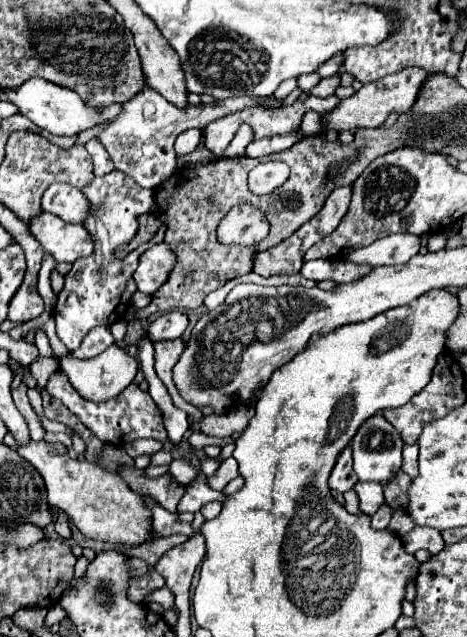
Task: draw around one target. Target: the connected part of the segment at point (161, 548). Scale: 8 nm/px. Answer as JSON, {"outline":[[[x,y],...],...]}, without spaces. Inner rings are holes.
{"outline":[[[173,534],[168,537],[156,537],[148,543],[138,546],[121,545],[120,549],[130,557],[140,558],[146,561],[150,566],[155,566],[161,556],[171,548],[182,544],[187,540],[184,534]]]}

